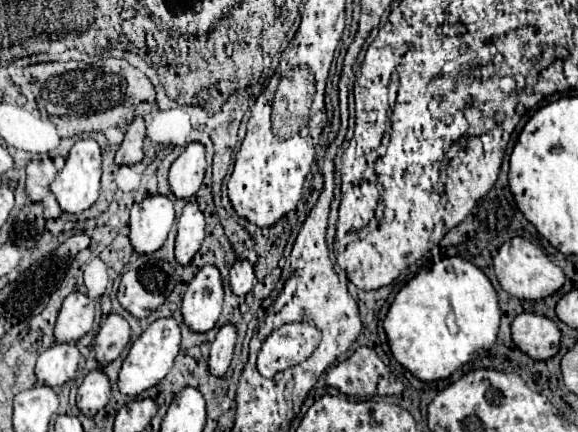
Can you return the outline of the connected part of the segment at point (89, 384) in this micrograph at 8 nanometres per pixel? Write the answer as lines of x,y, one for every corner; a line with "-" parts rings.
93,370
85,376
83,384
77,388
77,408
85,416
95,416
107,406
111,398
109,378
101,370

